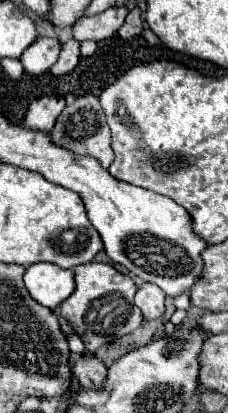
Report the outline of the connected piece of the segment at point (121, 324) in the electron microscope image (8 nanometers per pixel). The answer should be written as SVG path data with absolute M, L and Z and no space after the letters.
M84 263L74 269L74 281L76 289L74 293L60 305L62 317L72 325L72 329L82 337L84 341L84 353L92 355L98 347L112 343L114 339L120 339L142 323L142 311L134 305L134 293L136 285L132 277L122 275L108 263Z

